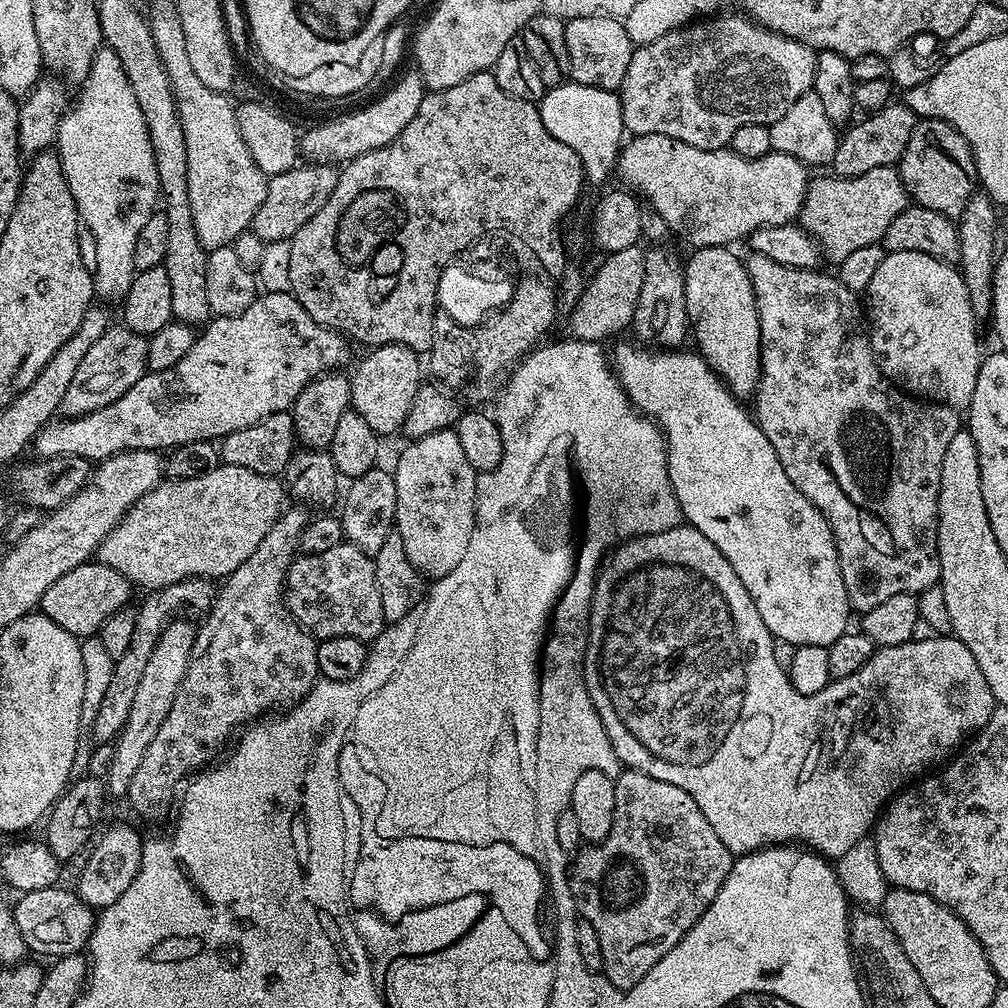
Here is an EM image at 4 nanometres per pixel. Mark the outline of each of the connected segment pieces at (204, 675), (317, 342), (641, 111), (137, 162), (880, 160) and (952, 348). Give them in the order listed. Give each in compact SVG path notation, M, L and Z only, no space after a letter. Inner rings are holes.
M288 506L281 511L274 526L266 530L266 538L258 542L258 550L254 550L254 554L250 554L250 558L246 558L246 562L238 566L238 570L223 577L212 607L207 609L205 616L208 617L205 618L204 625L201 623L196 629L190 666L186 670L186 678L182 678L182 686L178 686L174 706L170 706L170 714L166 714L162 726L158 726L158 734L154 734L150 746L146 746L142 763L134 778L130 778L127 803L132 803L133 810L148 820L164 820L168 811L170 816L174 808L174 797L182 781L209 767L225 751L224 743L228 739L231 741L245 726L277 710L287 710L299 700L305 700L308 691L316 685L320 676L316 653L317 637L307 632L289 614L288 605L284 602L288 568L301 551L300 539L308 529L310 519L307 507L292 507L296 508Z
M264 292L257 295L256 301L250 306L246 306L246 310L242 310L242 314L217 316L209 319L208 323L203 325L202 331L197 335L194 346L190 346L188 353L179 360L178 366L170 366L170 370L162 370L161 372L145 372L141 380L134 382L134 386L130 386L130 390L126 390L126 394L122 394L122 398L110 402L110 406L102 406L85 416L53 419L37 434L34 448L37 448L40 451L37 453L44 458L48 456L81 456L89 462L99 462L119 452L128 452L132 448L171 450L181 448L184 444L195 444L198 440L219 441L234 430L242 430L242 426L254 426L254 422L266 418L266 414L289 411L292 403L298 398L298 394L302 394L302 390L308 383L312 380L317 380L325 372L343 369L343 364L348 360L347 343L349 344L349 341L344 333L336 332L332 328L327 328L318 322L314 322L314 318L310 318L310 314L306 314L306 310L297 302L291 292Z
M724 15L686 24L670 30L670 34L662 34L662 38L654 38L654 42L633 47L626 78L618 90L625 133L666 134L666 138L678 138L686 146L698 146L702 150L727 149L734 130L746 126L746 122L767 125L778 122L802 94L812 91L817 57L813 49L763 28L747 15Z
M102 46L98 50L98 54L94 58L94 62L90 66L90 74L79 85L78 92L80 97L76 100L76 105L69 107L64 115L60 117L60 130L58 133L58 155L62 162L62 168L66 174L66 182L70 186L70 194L74 194L74 202L76 209L80 215L80 223L92 235L92 244L96 247L96 268L94 264L94 292L97 297L100 296L116 296L122 298L132 285L132 277L136 275L136 267L134 266L134 242L138 239L138 234L142 231L142 225L146 222L146 218L150 218L152 212L157 211L158 201L160 200L160 187L158 186L158 170L154 166L154 154L150 146L150 138L146 130L146 122L142 118L142 112L138 106L138 98L134 98L134 90L130 86L130 82L126 78L126 70L122 70L122 62L118 62L118 58L114 54L114 50L107 46Z
M889 102L885 108L879 108L876 112L865 115L863 117L865 120L857 119L847 129L849 132L840 136L840 145L838 150L834 150L834 158L830 165L835 175L857 176L866 174L866 170L874 170L878 166L890 168L899 165L906 150L906 142L910 142L910 134L914 134L918 117L914 110L908 108L907 103L896 103Z
M914 250L887 253L866 293L866 320L870 325L876 361L887 380L917 398L967 410L970 398L974 398L974 382L978 382L982 351L976 337L978 321L970 310L970 294L959 267Z

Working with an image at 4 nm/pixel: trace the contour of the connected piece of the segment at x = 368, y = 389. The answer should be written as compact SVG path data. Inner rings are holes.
M382 344L371 349L372 352L356 368L356 373L351 373L348 385L350 386L351 411L362 414L362 418L370 425L381 438L399 433L406 422L406 414L410 414L410 406L414 403L414 396L418 394L422 377L420 377L421 357L410 346L401 344Z

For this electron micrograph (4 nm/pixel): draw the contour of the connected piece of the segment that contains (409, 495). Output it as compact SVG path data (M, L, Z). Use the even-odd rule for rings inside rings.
M452 428L426 434L405 445L394 467L394 486L398 486L394 531L402 538L406 558L414 562L421 576L448 576L465 557L474 532L478 473L470 466L462 442L458 442L458 434Z

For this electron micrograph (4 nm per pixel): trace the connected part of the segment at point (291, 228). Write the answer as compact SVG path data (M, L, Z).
M304 162L299 166L286 170L286 174L271 177L266 190L266 199L258 206L258 214L254 214L251 231L258 234L265 242L269 240L291 240L322 206L326 206L326 198L334 194L334 186L340 177L339 171L330 164Z

